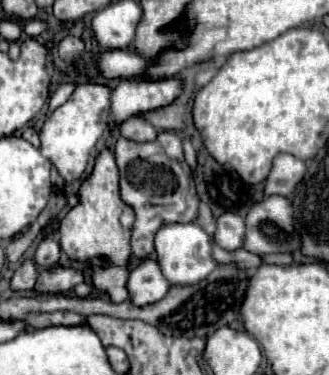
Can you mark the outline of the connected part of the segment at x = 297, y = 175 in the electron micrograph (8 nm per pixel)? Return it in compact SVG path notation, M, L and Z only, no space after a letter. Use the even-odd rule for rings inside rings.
M277 154L265 180L265 196L289 196L305 174L305 162L291 154Z

